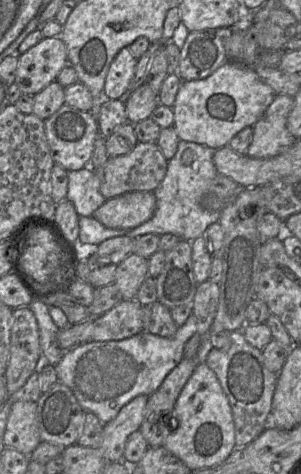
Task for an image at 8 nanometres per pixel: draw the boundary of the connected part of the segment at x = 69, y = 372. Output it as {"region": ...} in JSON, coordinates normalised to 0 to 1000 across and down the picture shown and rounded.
{"region":[[[120,622],[96,648],[130,688],[143,753],[183,772],[193,802],[239,823],[276,865],[312,871],[342,895],[372,888],[442,840],[512,829],[555,789],[611,755],[621,717],[654,703],[654,681],[635,660],[561,713],[475,696],[415,715],[309,719],[209,741],[189,722],[199,694],[166,665],[153,631]]]}

